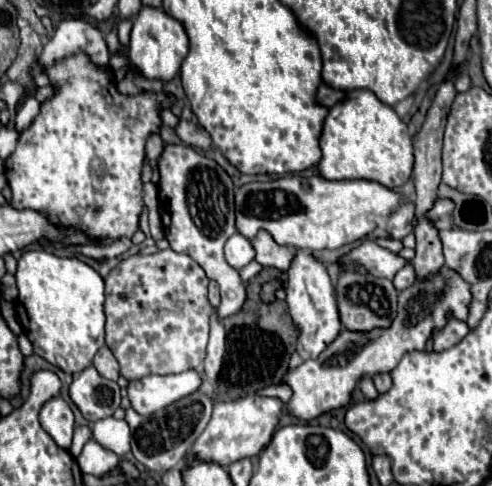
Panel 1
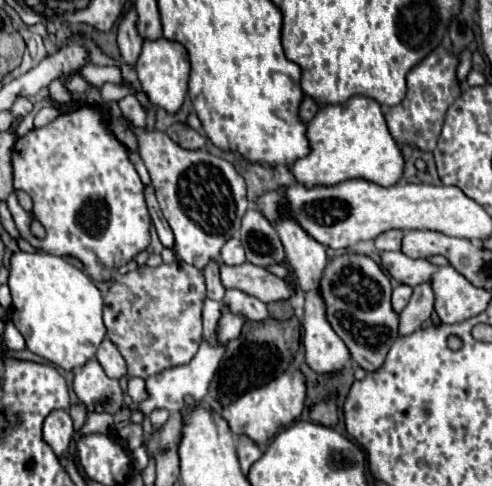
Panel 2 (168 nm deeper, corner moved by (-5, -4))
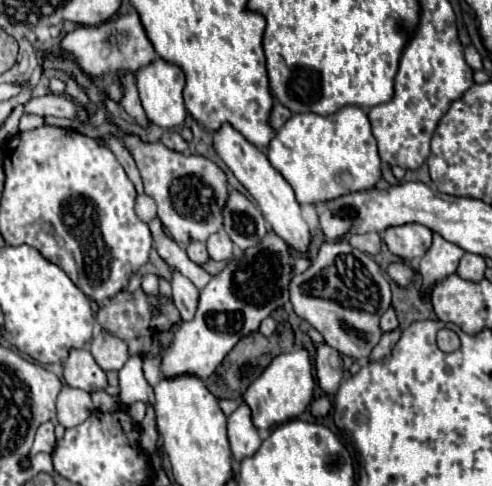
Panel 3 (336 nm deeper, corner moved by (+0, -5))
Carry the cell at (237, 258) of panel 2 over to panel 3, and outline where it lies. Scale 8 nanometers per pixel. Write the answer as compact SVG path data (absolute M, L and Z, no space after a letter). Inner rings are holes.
M219 231L207 239L207 251L215 261L229 261L233 255L233 243L227 239L225 231Z

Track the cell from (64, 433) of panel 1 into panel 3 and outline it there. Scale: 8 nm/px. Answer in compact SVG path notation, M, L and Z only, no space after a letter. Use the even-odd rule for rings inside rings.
M47 421L47 423L43 423L37 429L35 443L33 443L30 456L34 456L40 452L53 453L53 449L55 449L55 423L53 421Z

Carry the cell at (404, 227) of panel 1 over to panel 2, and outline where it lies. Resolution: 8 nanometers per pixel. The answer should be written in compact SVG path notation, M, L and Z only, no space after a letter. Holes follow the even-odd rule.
M388 230L374 238L374 246L378 248L378 252L400 250L400 242L402 242L402 230Z

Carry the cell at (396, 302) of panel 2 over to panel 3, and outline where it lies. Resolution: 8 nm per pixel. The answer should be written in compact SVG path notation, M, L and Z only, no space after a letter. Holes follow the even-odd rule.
M391 305L383 317L381 317L381 329L383 331L391 331L391 329L397 329L399 327L399 321L397 321L397 313L395 313L395 307Z

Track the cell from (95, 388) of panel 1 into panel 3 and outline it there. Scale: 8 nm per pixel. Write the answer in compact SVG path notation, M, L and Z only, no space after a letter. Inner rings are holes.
M73 349L63 365L63 377L69 387L83 389L87 393L103 391L107 387L105 371L95 363L87 349Z

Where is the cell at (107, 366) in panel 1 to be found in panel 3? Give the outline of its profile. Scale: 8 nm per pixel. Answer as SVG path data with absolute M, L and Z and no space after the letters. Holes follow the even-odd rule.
M99 331L93 337L89 351L103 371L119 371L129 359L125 341L109 335L107 331Z

